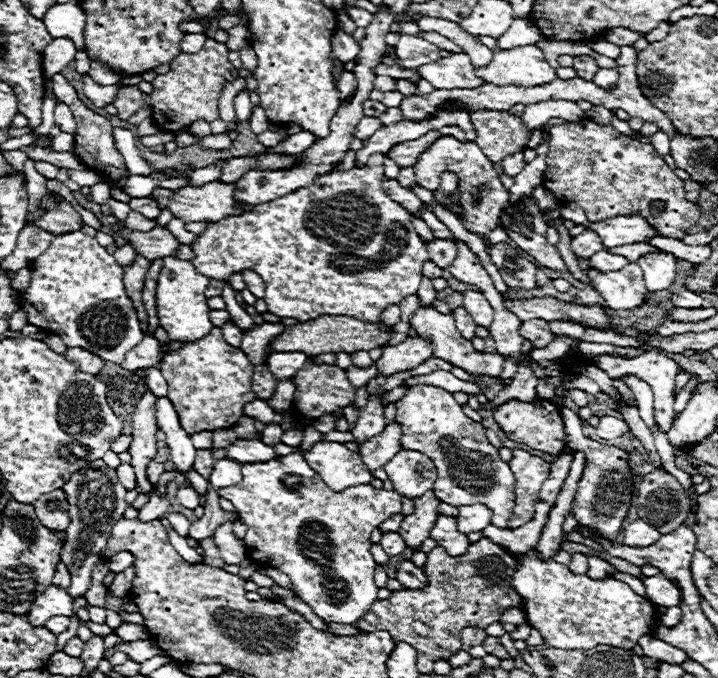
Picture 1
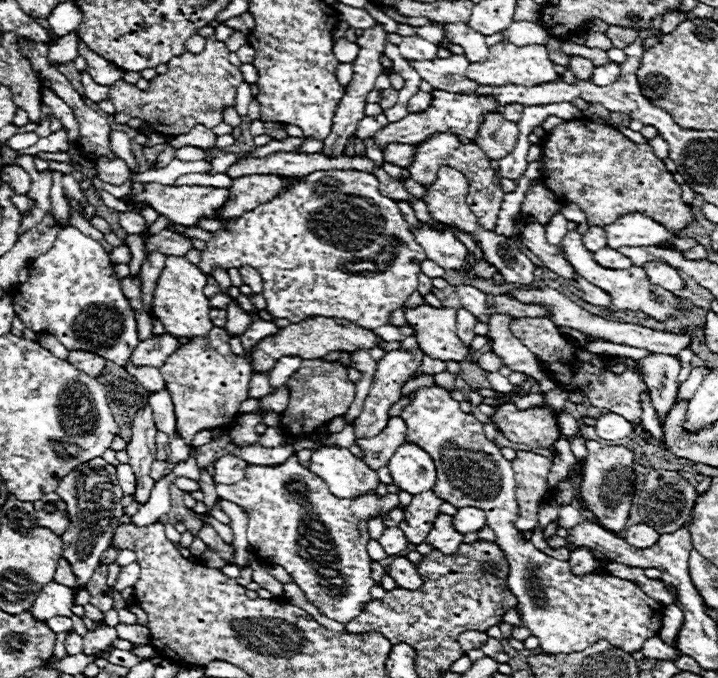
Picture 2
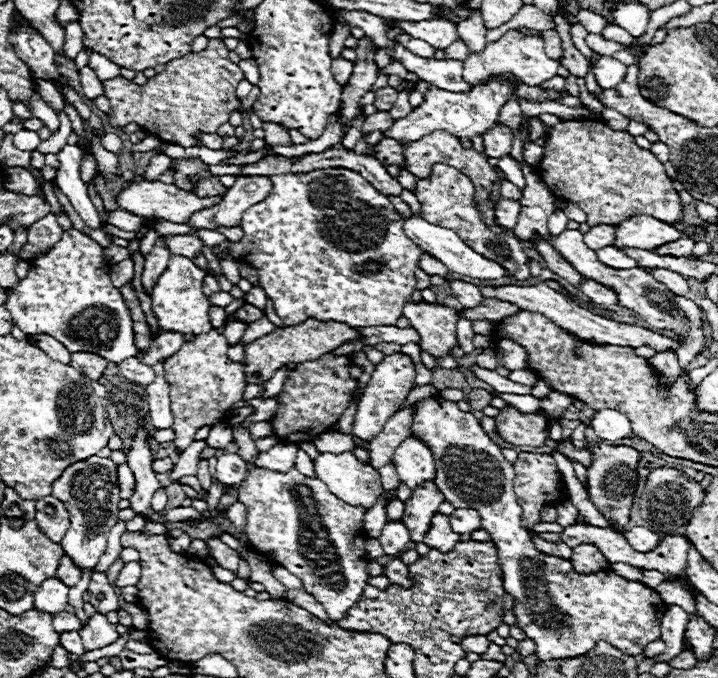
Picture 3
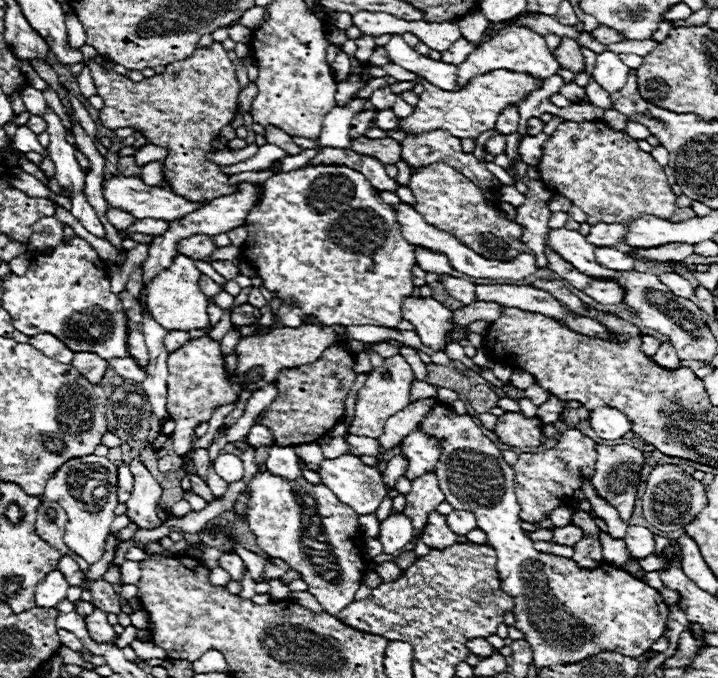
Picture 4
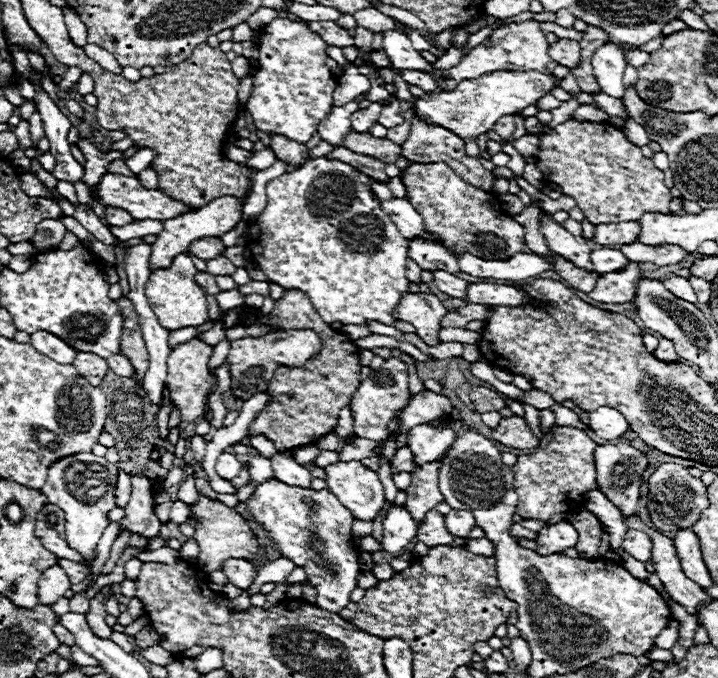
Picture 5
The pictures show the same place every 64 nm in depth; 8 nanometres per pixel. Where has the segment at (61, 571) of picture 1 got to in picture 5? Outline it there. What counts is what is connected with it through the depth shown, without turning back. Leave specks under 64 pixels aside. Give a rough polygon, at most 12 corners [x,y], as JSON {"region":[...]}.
{"region":[[62,558],[62,570],[70,584],[80,584],[88,574],[86,566]]}

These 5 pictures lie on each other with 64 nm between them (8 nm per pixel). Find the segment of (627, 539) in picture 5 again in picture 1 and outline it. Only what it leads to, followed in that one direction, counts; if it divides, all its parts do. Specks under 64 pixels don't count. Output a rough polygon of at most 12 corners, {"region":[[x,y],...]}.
{"region":[[640,518],[622,528],[626,546],[650,546],[662,536]]}

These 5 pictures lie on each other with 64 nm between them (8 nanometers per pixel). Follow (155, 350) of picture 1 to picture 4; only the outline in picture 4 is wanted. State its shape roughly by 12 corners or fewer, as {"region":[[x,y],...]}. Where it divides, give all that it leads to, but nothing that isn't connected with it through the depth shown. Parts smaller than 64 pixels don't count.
{"region":[[170,330],[164,338],[166,352],[172,354],[186,344],[188,332]]}

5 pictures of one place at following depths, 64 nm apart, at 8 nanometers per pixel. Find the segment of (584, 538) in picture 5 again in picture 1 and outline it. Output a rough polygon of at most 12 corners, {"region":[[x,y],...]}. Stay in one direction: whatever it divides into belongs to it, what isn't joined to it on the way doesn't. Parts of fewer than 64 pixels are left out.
{"region":[[572,554],[568,568],[572,574],[586,574],[584,554]]}

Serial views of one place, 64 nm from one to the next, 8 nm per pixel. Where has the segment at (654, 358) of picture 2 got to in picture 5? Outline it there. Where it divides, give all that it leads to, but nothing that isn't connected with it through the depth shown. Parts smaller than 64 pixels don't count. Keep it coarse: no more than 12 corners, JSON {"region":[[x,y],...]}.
{"region":[[666,338],[660,340],[654,356],[662,362],[680,360],[674,344]]}

